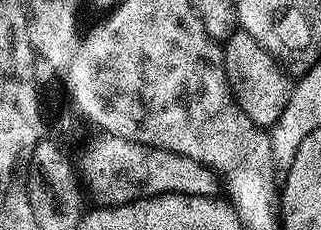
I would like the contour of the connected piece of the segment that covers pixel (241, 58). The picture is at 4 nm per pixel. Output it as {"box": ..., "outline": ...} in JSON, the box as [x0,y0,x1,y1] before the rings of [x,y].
{"box":[224,31,292,127],"outline":[[[236,31],[232,36],[226,38],[224,42],[224,60],[226,62],[226,74],[230,80],[230,89],[238,101],[238,105],[252,119],[252,123],[263,127],[273,127],[280,119],[284,107],[290,98],[292,88],[291,78],[287,70],[279,62],[274,60],[274,56],[252,35]]]}

